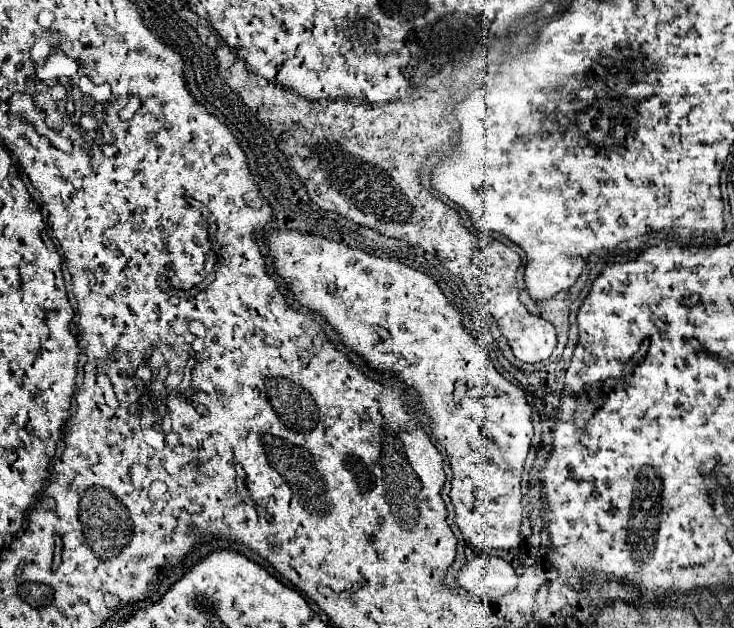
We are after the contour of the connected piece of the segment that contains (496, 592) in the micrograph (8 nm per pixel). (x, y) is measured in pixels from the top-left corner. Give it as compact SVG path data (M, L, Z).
M482 553L460 569L456 583L466 593L480 597L484 603L490 603L512 591L518 585L518 577L510 563Z

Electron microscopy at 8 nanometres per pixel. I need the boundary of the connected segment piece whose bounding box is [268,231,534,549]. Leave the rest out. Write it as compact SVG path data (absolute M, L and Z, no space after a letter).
M274 231L268 237L276 271L308 305L338 329L344 345L364 357L382 373L396 373L406 385L418 389L418 411L427 415L432 434L446 449L452 467L450 499L456 509L454 523L464 539L476 547L510 549L520 545L520 525L524 519L522 505L522 471L534 437L530 405L524 391L504 379L494 363L486 357L472 335L462 327L460 313L442 295L438 285L424 273L394 259L368 255L344 243L328 241L320 235L300 231Z

